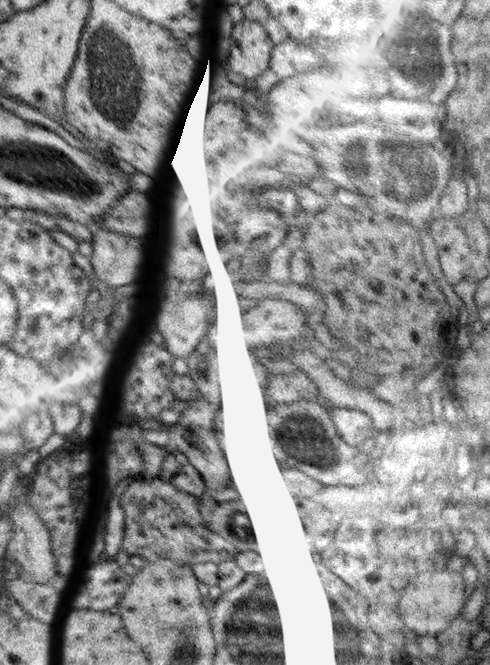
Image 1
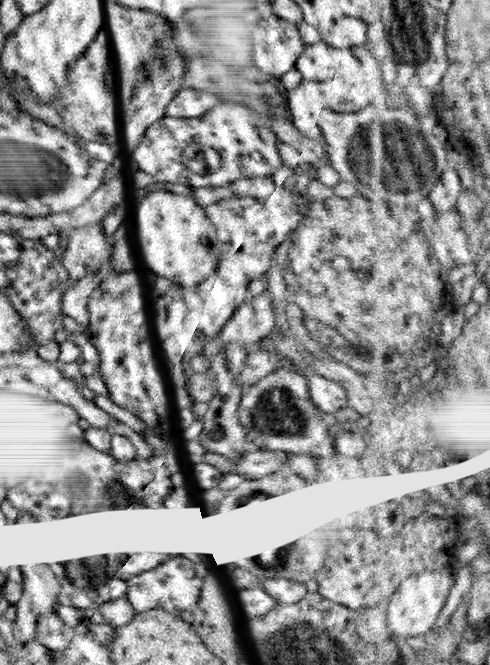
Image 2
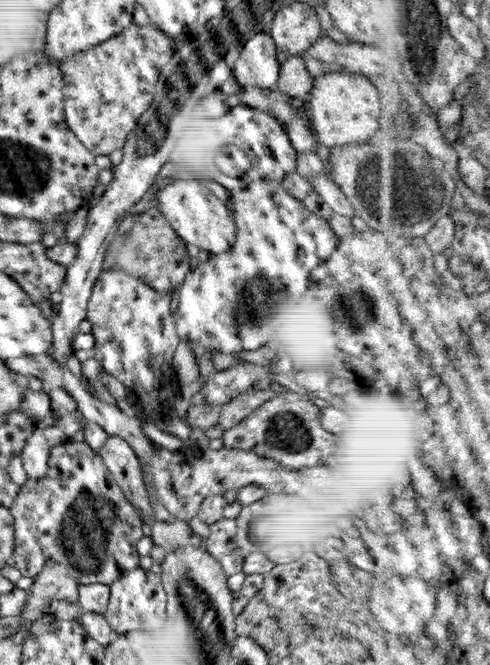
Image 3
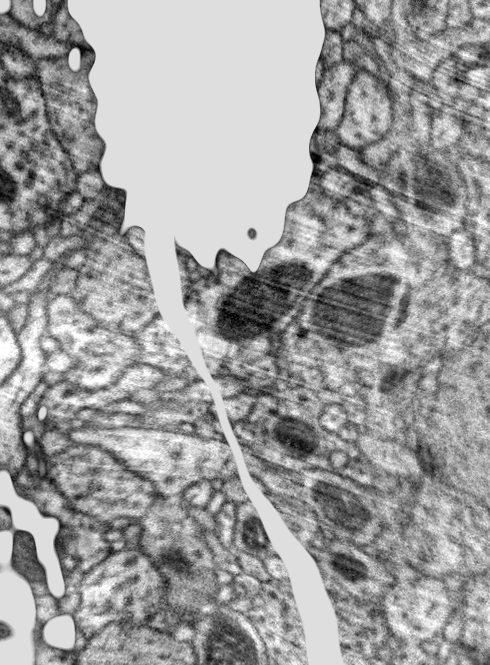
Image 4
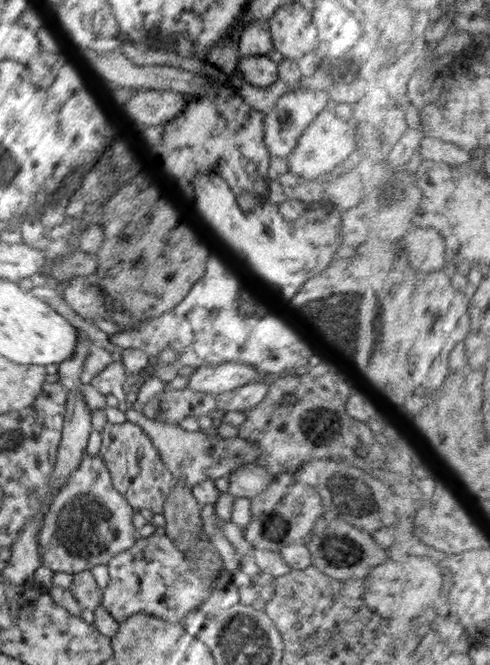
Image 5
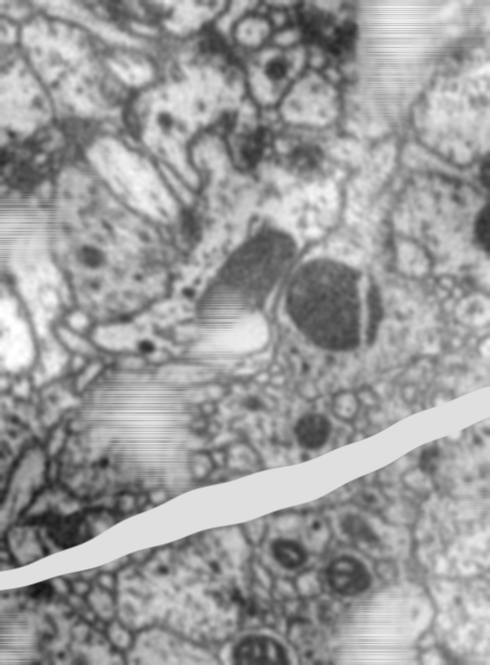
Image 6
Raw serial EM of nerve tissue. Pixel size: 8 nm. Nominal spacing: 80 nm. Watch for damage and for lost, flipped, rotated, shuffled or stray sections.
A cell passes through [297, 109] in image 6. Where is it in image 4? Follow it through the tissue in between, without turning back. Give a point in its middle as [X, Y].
[367, 108]

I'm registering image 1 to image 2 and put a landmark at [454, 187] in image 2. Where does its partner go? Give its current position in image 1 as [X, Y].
[459, 204]

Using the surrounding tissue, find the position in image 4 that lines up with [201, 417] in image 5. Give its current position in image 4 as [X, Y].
[189, 424]

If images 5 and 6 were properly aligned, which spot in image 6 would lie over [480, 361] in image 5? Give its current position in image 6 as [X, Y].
[475, 340]

